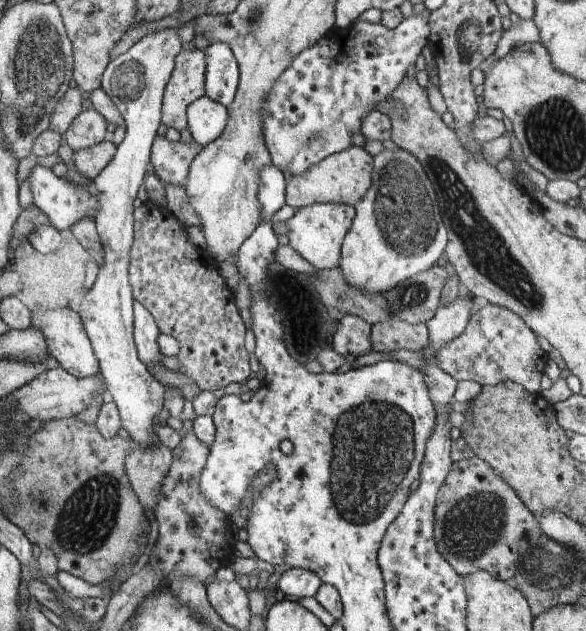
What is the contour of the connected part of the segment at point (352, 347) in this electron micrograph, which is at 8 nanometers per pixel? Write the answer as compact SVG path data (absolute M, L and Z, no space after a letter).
M346 314L339 321L338 329L332 337L332 347L340 356L353 355L364 356L370 349L370 335L372 325L368 324L362 317Z

